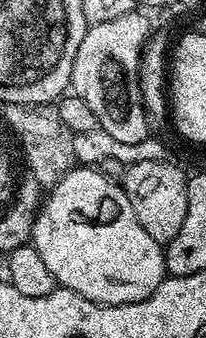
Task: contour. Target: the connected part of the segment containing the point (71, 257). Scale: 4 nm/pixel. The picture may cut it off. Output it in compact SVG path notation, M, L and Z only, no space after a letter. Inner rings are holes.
M74 168L48 192L33 221L31 244L43 256L58 287L79 292L79 296L87 296L87 300L99 304L118 306L147 300L167 276L162 243L155 241L143 224L139 224L139 216L135 216L135 208L131 208L124 189L97 168Z

